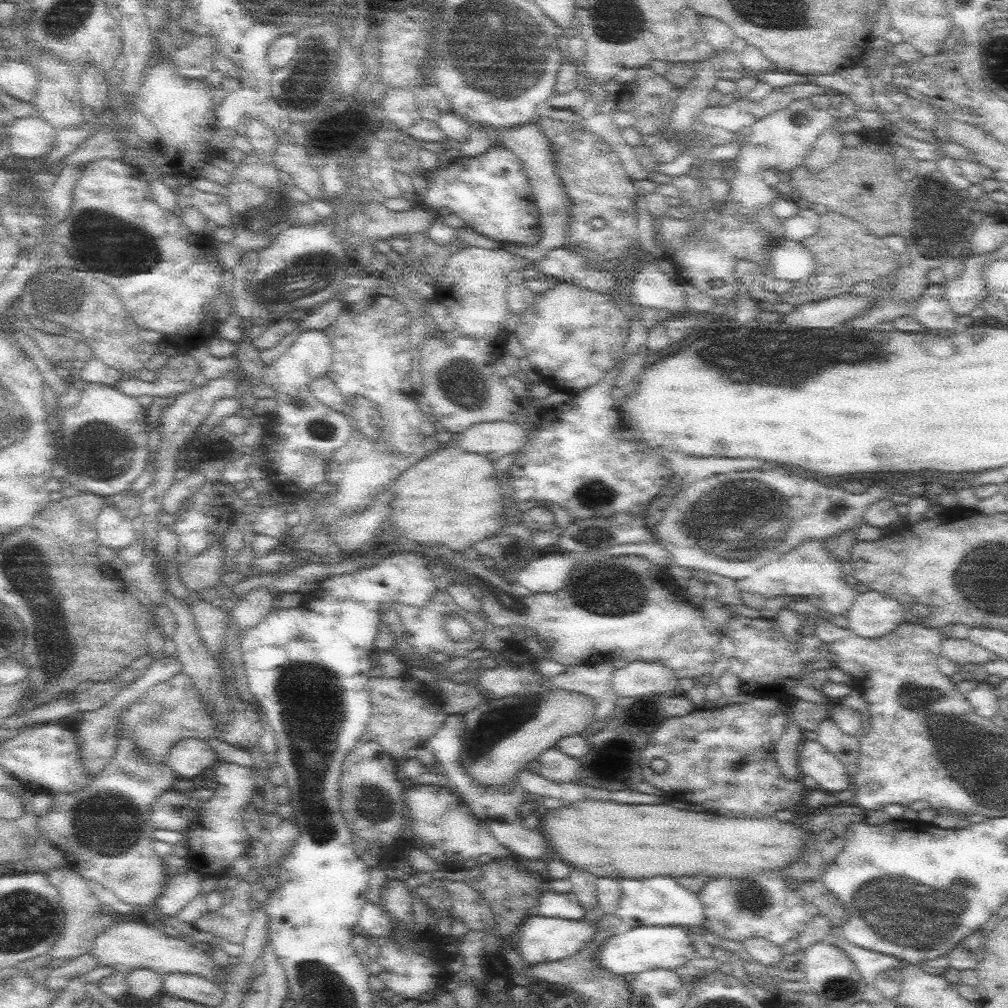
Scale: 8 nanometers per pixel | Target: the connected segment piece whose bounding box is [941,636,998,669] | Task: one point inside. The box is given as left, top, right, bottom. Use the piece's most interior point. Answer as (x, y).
(964, 652)

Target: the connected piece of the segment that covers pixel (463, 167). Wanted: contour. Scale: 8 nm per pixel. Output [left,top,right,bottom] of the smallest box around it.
[422,145,542,246]

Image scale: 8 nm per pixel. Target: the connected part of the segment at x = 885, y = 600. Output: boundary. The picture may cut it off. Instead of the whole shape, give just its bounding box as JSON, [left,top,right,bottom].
[845,590,906,639]

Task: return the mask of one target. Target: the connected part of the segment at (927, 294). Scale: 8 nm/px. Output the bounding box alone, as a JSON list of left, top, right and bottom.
[914,284,960,330]

